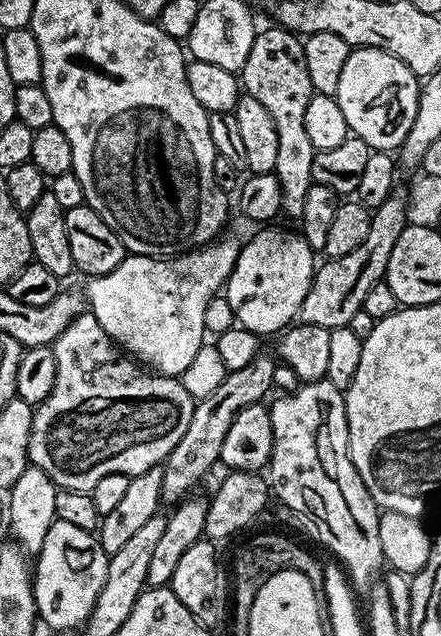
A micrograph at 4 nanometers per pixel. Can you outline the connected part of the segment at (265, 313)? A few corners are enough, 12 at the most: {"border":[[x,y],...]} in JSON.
{"border":[[270,227],[224,285],[259,338],[295,323],[316,271],[302,235]]}

